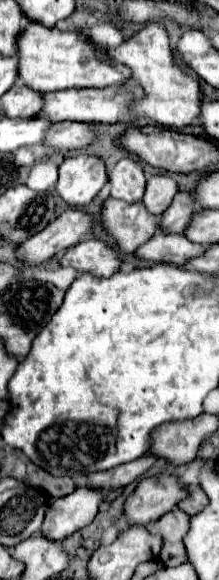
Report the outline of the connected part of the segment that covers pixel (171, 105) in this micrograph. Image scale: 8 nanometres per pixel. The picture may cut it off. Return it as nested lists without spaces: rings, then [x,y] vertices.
[[[148,22],[120,46],[106,48],[104,54],[110,60],[128,66],[132,70],[128,82],[138,82],[144,88],[146,98],[142,98],[142,102],[134,102],[134,116],[150,118],[166,128],[184,128],[196,122],[202,102],[200,84],[192,76],[188,76],[172,58],[172,52],[168,48],[168,32],[162,22]]]

